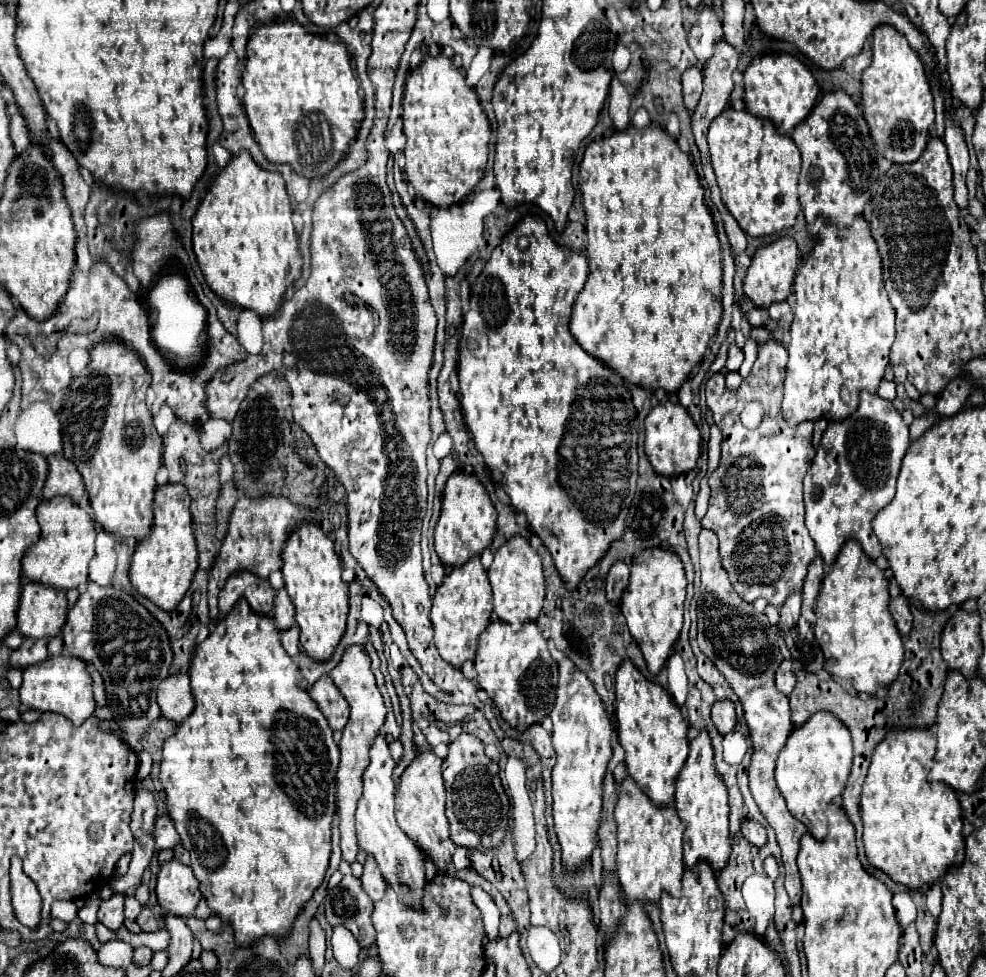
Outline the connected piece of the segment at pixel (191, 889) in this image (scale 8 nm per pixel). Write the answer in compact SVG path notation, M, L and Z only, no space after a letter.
M178 860L162 864L158 872L156 894L162 910L180 918L192 916L194 908L202 898L192 868Z

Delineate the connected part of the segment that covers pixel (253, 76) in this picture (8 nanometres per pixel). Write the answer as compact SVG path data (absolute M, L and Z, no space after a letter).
M272 22L272 24L258 24L248 40L248 50L246 50L246 68L244 68L244 74L242 74L242 86L244 86L244 110L246 110L246 116L248 116L248 122L250 122L250 128L252 128L252 134L256 138L256 142L260 144L264 156L270 160L270 162L278 162L278 164L290 164L292 170L298 174L298 176L304 176L308 180L322 180L336 164L338 160L342 160L342 156L348 152L348 146L350 142L356 140L356 134L358 134L358 128L364 120L364 106L362 106L362 96L358 94L360 86L358 86L358 80L354 78L354 72L352 72L352 64L350 64L350 56L346 52L346 46L344 44L334 44L334 42L328 42L326 38L322 36L314 36L314 34L308 34L298 22Z

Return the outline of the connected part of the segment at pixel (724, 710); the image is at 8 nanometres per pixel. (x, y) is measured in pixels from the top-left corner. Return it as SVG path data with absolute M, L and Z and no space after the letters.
M716 700L712 704L712 720L714 720L714 726L718 728L718 732L722 732L722 734L732 732L734 724L736 724L734 704L730 700Z

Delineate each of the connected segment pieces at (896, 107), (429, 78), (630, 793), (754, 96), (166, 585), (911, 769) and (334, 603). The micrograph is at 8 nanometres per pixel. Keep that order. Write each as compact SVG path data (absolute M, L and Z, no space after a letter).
M878 26L872 42L872 64L862 72L862 112L872 130L878 150L892 162L912 164L928 144L928 130L934 124L934 98L924 64L894 26Z
M426 56L422 66L416 72L410 72L406 80L404 100L402 100L402 118L404 118L404 134L406 134L406 178L414 188L414 194L422 198L426 204L436 208L450 208L466 200L466 196L476 188L476 184L484 176L486 160L488 160L488 140L490 140L490 122L480 106L480 100L470 86L464 82L464 72L452 64L446 56L430 58Z
M626 778L618 786L618 804L614 816L618 822L618 878L626 900L648 900L658 904L662 892L678 896L684 874L684 822L678 818L676 808L654 808L636 782Z
M790 54L758 56L744 72L744 104L754 116L774 120L774 126L782 134L790 134L798 122L802 122L818 100L820 88L810 70Z
M166 484L156 490L154 526L150 538L136 546L130 566L132 586L162 610L178 606L198 568L198 548L190 516L190 496L182 484Z
M892 730L876 746L872 764L862 790L862 822L864 822L864 848L868 862L888 874L896 884L904 884L912 892L926 892L932 884L940 882L946 868L962 862L964 856L964 836L962 836L962 816L956 792L946 784L928 784L928 774L932 768L936 752L936 738L930 730Z
M302 524L294 530L282 552L282 574L288 596L296 606L296 622L300 626L300 648L316 662L332 658L346 630L348 616L348 586L342 580L342 564L334 552L334 540L320 526Z

